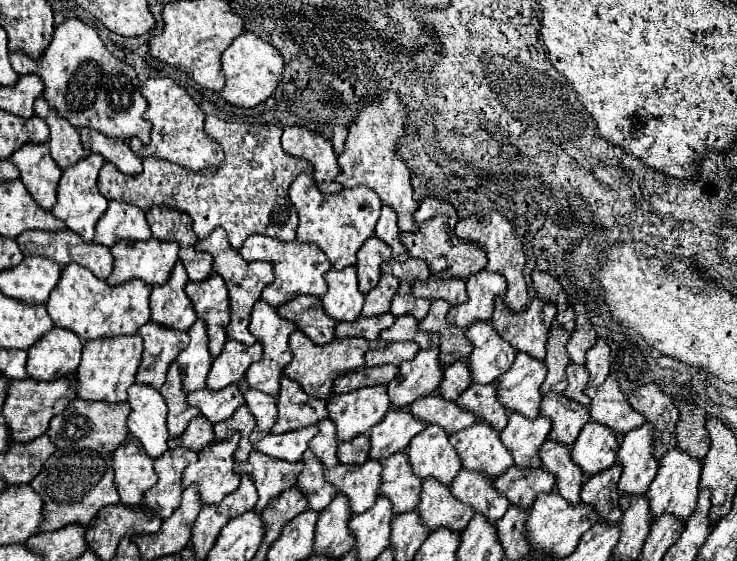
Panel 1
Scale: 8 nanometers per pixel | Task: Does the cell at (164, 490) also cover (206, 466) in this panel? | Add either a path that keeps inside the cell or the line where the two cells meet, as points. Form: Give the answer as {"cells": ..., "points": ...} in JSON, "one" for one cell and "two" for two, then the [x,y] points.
{"cells":"two","points":[[185,489],[182,486],[182,476],[184,470],[186,469],[186,466],[188,466],[188,464],[198,461],[198,453]]}

